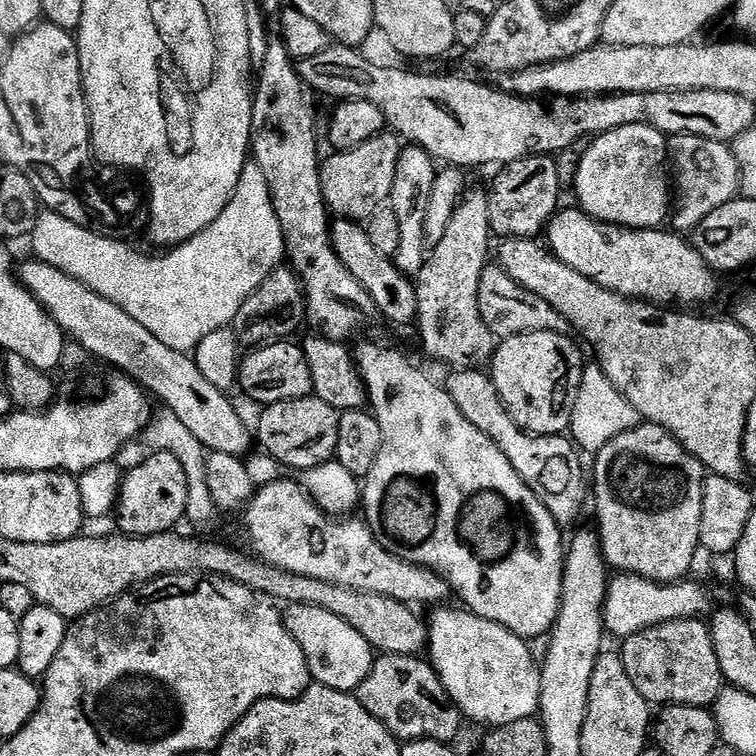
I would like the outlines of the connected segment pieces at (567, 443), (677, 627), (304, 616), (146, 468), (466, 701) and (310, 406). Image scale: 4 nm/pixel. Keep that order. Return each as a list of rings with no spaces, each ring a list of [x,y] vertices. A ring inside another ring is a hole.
[[[452,370],[447,373],[446,390],[462,410],[462,418],[470,422],[470,426],[478,426],[482,434],[486,434],[506,454],[510,466],[524,479],[524,483],[532,489],[532,493],[543,502],[546,510],[561,526],[572,524],[580,516],[586,500],[586,468],[580,465],[581,453],[567,435],[529,436],[510,418],[510,414],[502,406],[498,398],[498,390],[494,386],[491,375],[484,370]]]
[[[703,619],[662,622],[633,636],[623,637],[621,644],[624,645],[618,648],[618,655],[626,666],[626,674],[630,674],[630,682],[634,682],[634,690],[638,690],[638,694],[642,694],[642,698],[646,698],[650,706],[685,704],[695,708],[711,709],[720,691],[726,687],[722,666],[718,666],[718,654],[714,654],[711,627]]]
[[[289,604],[282,615],[286,630],[290,630],[294,642],[298,642],[306,654],[312,680],[339,692],[355,693],[372,669],[374,650],[370,642],[366,642],[350,622],[342,622],[342,618],[338,618],[338,614],[330,614],[330,610],[318,610],[318,606]]]
[[[153,451],[146,455],[141,464],[123,473],[114,517],[125,537],[159,536],[173,531],[172,528],[181,519],[185,519],[187,510],[187,482],[182,464],[172,453]]]
[[[446,608],[437,609],[438,611],[429,621],[429,647],[428,658],[432,666],[439,674],[440,680],[443,682],[444,689],[450,694],[453,702],[459,706],[461,715],[468,719],[470,718],[474,722],[480,724],[486,724],[485,727],[493,728],[510,724],[512,722],[518,722],[520,719],[532,718],[540,707],[541,696],[541,674],[539,671],[539,665],[534,664],[534,658],[527,646],[529,644],[523,637],[514,635],[509,628],[501,626],[501,624],[490,622],[489,619],[484,619],[481,616],[474,615],[472,612],[464,608],[457,608],[458,610],[442,610]]]
[[[309,394],[286,402],[267,405],[260,416],[260,425],[256,432],[260,435],[260,444],[267,455],[272,456],[285,469],[318,467],[331,461],[338,446],[338,422],[340,413],[334,406],[322,402]]]

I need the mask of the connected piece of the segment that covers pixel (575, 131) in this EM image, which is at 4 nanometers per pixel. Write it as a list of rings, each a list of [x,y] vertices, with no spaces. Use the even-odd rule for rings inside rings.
[[[330,46],[326,50],[322,50],[322,54],[314,54],[314,58],[306,58],[305,60],[299,61],[298,67],[300,69],[300,76],[311,86],[312,91],[319,94],[321,97],[333,96],[333,101],[336,102],[342,100],[365,100],[366,102],[374,102],[374,106],[378,106],[378,110],[382,110],[385,125],[387,125],[391,131],[395,132],[396,135],[400,137],[401,141],[426,150],[433,161],[439,162],[441,165],[451,166],[461,170],[480,168],[483,164],[503,166],[513,163],[516,160],[526,159],[530,156],[563,154],[567,152],[571,144],[580,144],[581,141],[583,141],[583,136],[595,138],[600,135],[606,135],[608,131],[618,131],[622,126],[637,125],[639,123],[649,124],[658,131],[664,133],[668,138],[674,136],[701,136],[702,138],[723,140],[725,142],[735,140],[738,134],[742,134],[747,128],[753,127],[754,124],[754,120],[752,120],[752,108],[754,108],[753,101],[747,100],[738,94],[726,94],[718,90],[694,90],[693,92],[613,92],[603,96],[557,96],[549,99],[549,104],[539,104],[541,102],[539,99],[512,95],[510,92],[501,91],[499,87],[493,86],[492,84],[491,88],[488,84],[479,84],[478,81],[467,80],[464,76],[426,76],[422,72],[403,72],[400,68],[383,68],[380,64],[371,64],[362,53],[363,51],[355,48]]]

